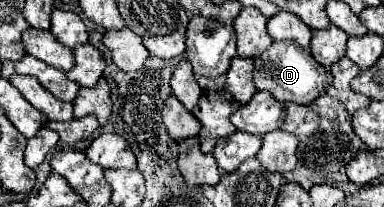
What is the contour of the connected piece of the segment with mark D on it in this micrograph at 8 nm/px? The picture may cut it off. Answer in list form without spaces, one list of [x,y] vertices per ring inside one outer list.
[[[275,41],[255,59],[253,83],[259,91],[269,91],[281,103],[309,105],[327,91],[327,85],[331,85],[331,71],[319,65],[307,49],[301,49],[293,41]]]

